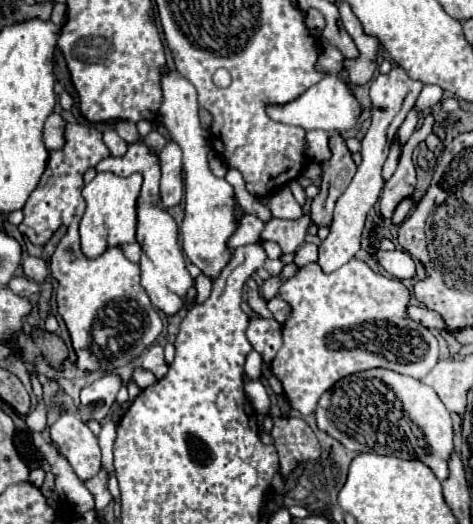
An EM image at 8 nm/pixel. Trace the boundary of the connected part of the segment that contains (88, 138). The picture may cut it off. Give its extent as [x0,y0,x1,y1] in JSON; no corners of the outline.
[20,123,110,245]

